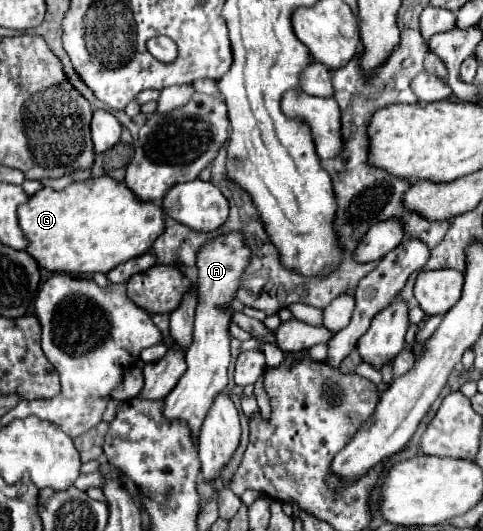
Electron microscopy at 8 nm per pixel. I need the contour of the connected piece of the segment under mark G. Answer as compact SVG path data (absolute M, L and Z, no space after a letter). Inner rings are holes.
M100 176L96 180L90 178L84 182L72 182L64 190L38 190L28 202L24 202L24 206L18 206L18 224L28 240L26 252L38 262L40 268L60 274L106 274L128 258L136 258L152 250L154 240L164 232L164 212L154 202L136 200L126 184Z

